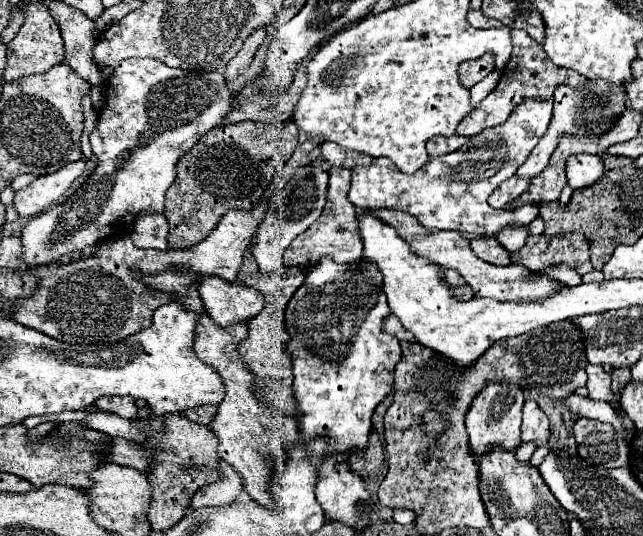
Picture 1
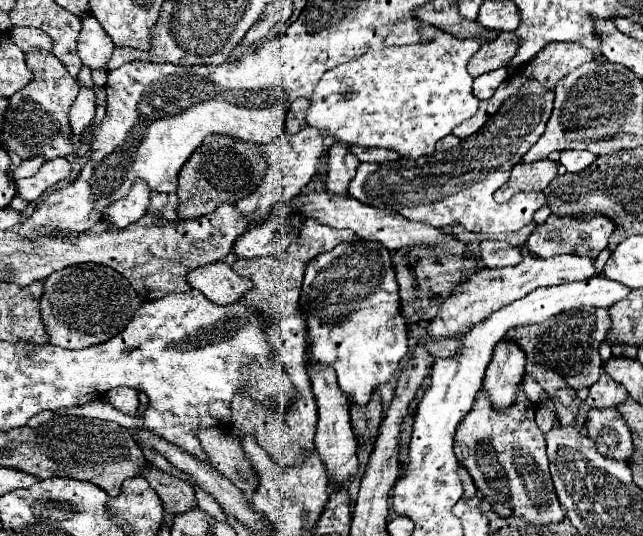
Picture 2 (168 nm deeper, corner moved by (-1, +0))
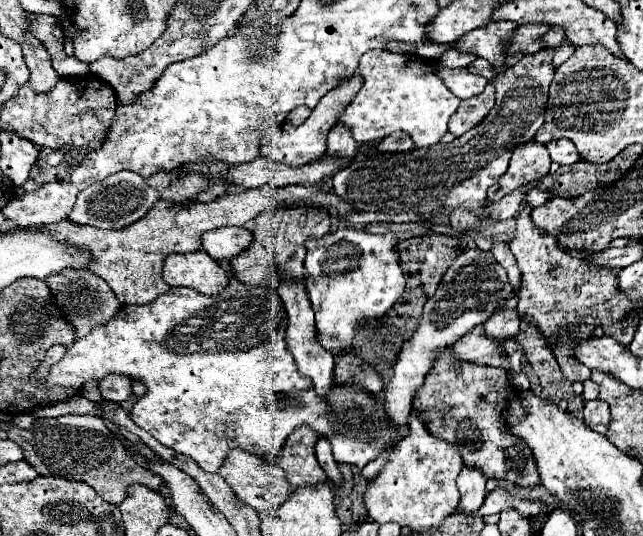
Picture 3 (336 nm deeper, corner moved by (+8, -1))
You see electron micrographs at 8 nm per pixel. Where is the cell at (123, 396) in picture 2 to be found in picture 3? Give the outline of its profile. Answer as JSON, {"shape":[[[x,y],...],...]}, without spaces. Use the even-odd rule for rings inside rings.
{"shape":[[[109,374],[99,382],[99,392],[107,402],[125,402],[131,396],[131,378]]]}

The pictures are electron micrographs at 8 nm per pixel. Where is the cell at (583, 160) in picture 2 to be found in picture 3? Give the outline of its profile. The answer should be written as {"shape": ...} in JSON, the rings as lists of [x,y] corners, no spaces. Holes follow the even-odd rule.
{"shape":[[[559,140],[559,142],[549,142],[547,150],[551,154],[551,160],[557,162],[559,166],[571,166],[575,162],[579,162],[579,152],[575,150],[573,142],[567,140]]]}

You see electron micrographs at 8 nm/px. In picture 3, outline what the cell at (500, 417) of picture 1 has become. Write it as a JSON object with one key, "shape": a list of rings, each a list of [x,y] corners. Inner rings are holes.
{"shape":[[[505,310],[503,314],[495,312],[485,322],[485,336],[497,344],[503,344],[503,340],[515,338],[515,334],[519,332],[519,326],[521,326],[521,320],[515,310]]]}

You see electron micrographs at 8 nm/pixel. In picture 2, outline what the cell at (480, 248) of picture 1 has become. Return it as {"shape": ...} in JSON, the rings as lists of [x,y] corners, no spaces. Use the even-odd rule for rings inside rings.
{"shape":[[[482,241],[480,243],[480,259],[484,261],[486,267],[500,269],[508,265],[518,265],[522,261],[522,251],[520,247],[514,247],[506,241]]]}

